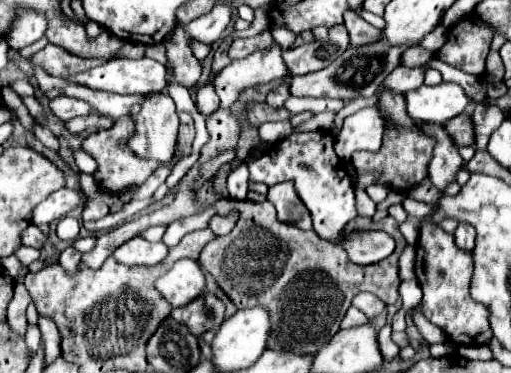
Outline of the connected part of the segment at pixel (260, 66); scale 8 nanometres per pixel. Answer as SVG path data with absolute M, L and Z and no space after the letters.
M273 45L267 49L253 51L245 59L231 61L213 79L215 93L219 95L220 108L233 105L239 99L241 91L245 91L249 87L263 85L273 79L285 77L287 69L285 69L281 53L283 53L283 49L279 45Z

